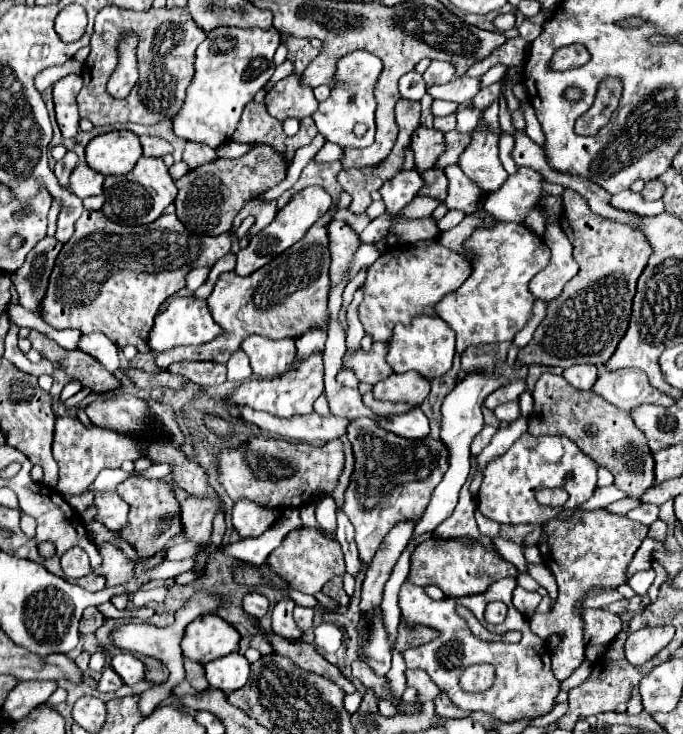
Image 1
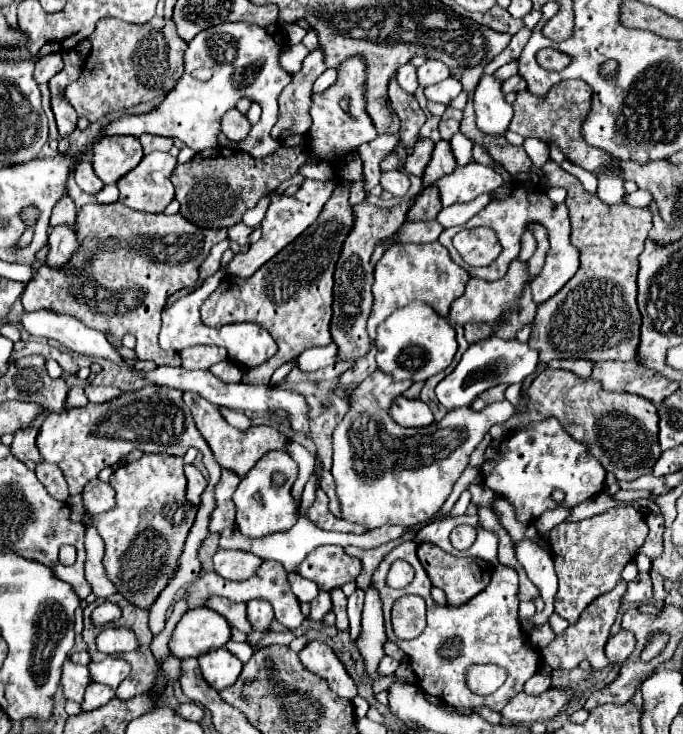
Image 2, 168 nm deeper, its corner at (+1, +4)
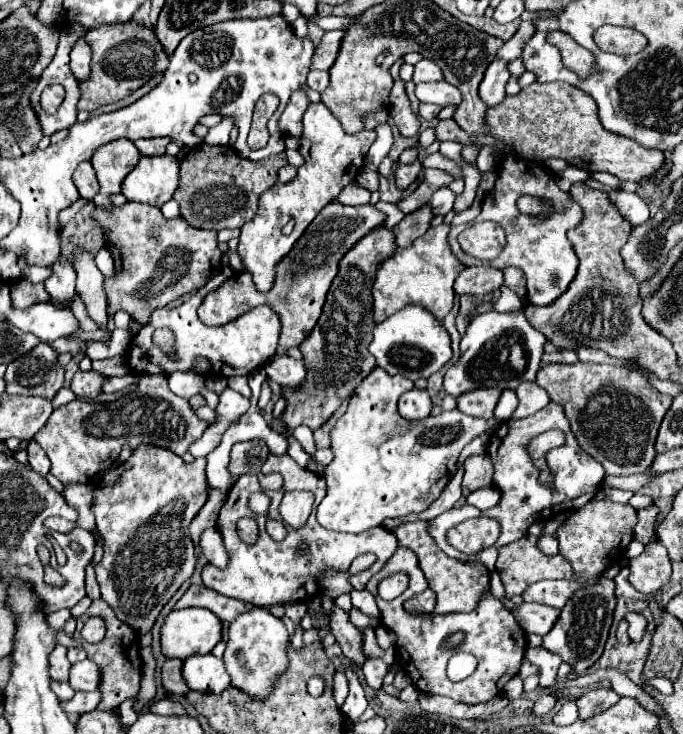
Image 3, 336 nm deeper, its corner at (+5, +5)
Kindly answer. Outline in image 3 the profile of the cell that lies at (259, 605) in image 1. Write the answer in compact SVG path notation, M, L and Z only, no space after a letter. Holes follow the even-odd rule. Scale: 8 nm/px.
M262 607L238 615L228 627L228 641L224 651L224 665L232 679L232 687L240 689L254 701L264 701L278 681L278 677L288 669L288 645L290 635L280 619Z

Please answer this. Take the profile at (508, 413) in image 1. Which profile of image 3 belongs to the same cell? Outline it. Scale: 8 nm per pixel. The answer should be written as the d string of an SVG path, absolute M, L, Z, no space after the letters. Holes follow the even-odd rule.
M376 367L350 397L346 413L338 419L330 435L334 461L326 467L324 479L328 483L328 493L318 505L318 523L322 527L344 533L362 533L366 529L378 527L388 517L404 517L408 513L424 511L434 499L440 497L442 489L456 473L456 459L464 445L500 425L498 419L484 421L468 417L458 409L446 411L438 417L428 417L426 421L406 421L396 409L396 399L408 389L412 389L412 383L406 377L388 375L384 369Z

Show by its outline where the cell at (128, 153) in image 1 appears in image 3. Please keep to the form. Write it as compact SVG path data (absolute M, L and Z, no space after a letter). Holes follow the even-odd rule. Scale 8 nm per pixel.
M128 139L112 141L112 143L100 147L92 155L90 161L92 161L92 165L98 173L98 181L100 181L100 191L94 197L96 207L112 209L110 197L120 193L124 177L136 167L138 159L140 159L140 151Z

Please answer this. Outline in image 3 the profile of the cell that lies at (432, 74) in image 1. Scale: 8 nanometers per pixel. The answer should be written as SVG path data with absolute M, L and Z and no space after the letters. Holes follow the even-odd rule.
M420 59L414 65L414 75L412 75L414 83L430 83L430 81L440 81L440 79L444 79L442 69L434 61Z

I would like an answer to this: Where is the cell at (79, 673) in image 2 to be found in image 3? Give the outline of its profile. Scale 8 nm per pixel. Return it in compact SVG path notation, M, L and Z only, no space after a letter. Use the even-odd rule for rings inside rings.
M56 645L54 651L50 653L50 677L56 681L68 681L68 671L70 661L66 657L66 647Z

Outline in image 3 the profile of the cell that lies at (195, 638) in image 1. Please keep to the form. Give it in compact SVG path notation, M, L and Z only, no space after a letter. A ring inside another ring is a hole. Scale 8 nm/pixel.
M202 607L174 609L160 629L162 653L166 657L186 659L188 655L204 655L222 639L220 619Z

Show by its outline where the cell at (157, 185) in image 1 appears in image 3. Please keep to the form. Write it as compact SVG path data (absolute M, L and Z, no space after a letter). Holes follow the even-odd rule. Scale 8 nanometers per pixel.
M158 155L158 157L140 157L134 171L128 173L122 185L122 193L128 201L164 205L172 199L178 189L178 163L176 157Z

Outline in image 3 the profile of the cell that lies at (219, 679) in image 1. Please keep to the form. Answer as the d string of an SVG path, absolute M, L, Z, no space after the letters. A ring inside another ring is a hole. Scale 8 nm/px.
M212 653L186 657L182 663L182 677L192 691L200 691L200 693L218 695L230 685L228 673L224 669L224 661L214 657Z

